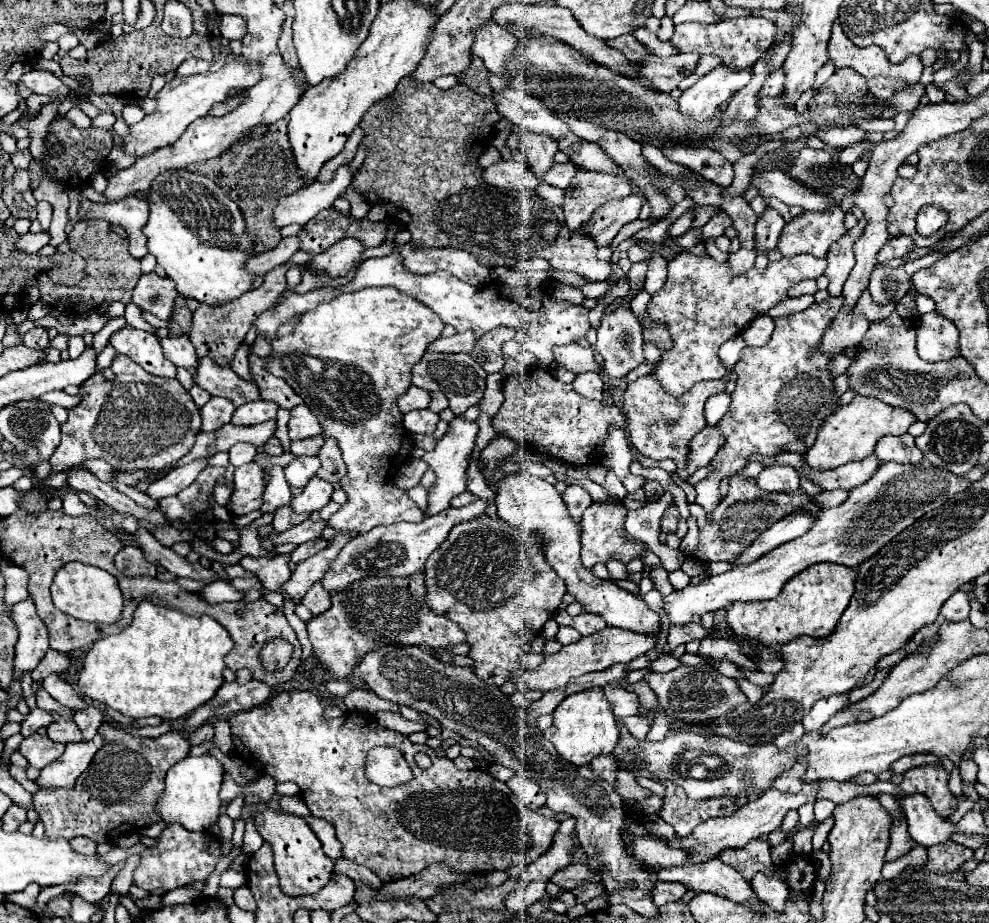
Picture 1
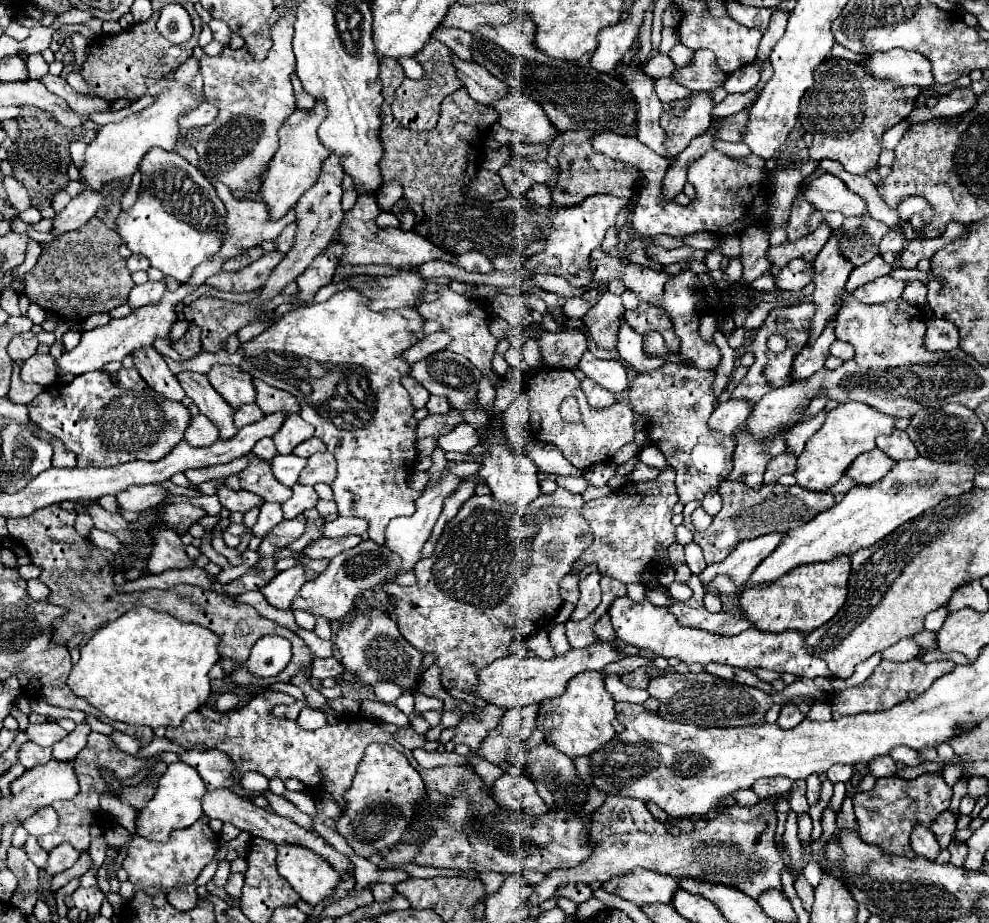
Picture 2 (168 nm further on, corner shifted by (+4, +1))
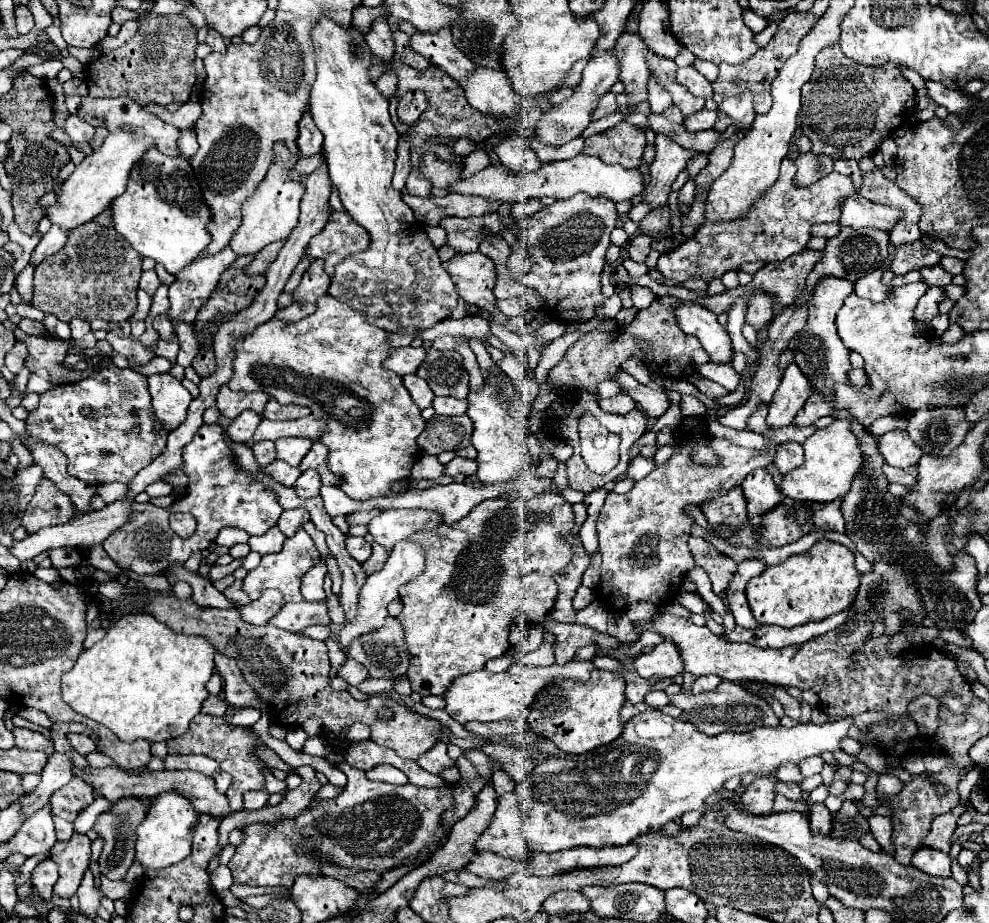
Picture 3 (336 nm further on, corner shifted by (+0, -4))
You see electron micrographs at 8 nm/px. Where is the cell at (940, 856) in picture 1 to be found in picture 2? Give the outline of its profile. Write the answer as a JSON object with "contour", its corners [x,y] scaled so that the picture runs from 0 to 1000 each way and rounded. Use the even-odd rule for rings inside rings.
{"contour":[[[963,911],[961,915],[959,915],[959,922],[961,922],[961,935],[963,937],[967,937],[967,939],[973,939],[975,937],[975,933],[977,933],[977,928],[979,928],[979,918],[977,918],[977,913],[971,913],[971,911]]]}

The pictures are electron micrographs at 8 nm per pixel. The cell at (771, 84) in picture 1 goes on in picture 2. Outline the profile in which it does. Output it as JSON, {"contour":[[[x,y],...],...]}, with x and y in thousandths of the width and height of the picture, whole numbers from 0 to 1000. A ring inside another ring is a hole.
{"contour":[[[762,96],[762,99],[756,99],[756,101],[748,101],[748,103],[736,103],[730,112],[726,112],[720,120],[720,125],[722,127],[738,127],[738,125],[742,125],[742,122],[746,122],[746,120],[750,120],[754,114],[758,114],[760,109],[764,109],[764,105],[766,105],[766,99]]]}

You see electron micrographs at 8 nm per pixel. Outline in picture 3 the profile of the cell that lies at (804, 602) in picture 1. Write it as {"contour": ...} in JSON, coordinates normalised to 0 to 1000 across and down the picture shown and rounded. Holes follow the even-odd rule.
{"contour":[[[827,585],[817,598],[803,600],[775,618],[754,633],[754,648],[762,670],[768,676],[783,676],[791,680],[809,678],[821,672],[833,672],[857,659],[870,635],[870,620],[863,613],[863,598],[855,592]]]}

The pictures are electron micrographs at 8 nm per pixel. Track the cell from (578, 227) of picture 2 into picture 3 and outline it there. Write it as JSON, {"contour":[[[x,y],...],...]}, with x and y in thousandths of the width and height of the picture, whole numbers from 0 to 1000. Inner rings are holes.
{"contour":[[[582,210],[574,217],[562,217],[524,241],[528,251],[512,286],[524,306],[550,323],[550,338],[558,347],[570,351],[590,349],[601,345],[603,334],[611,329],[607,297],[623,238],[625,232],[619,217]]]}

